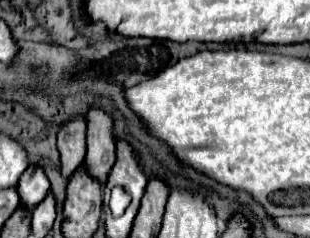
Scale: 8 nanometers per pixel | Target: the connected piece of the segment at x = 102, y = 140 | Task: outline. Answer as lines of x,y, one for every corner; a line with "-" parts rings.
91,106
87,112
87,172
101,184
107,182
107,174
115,164
115,140
113,118
99,106

